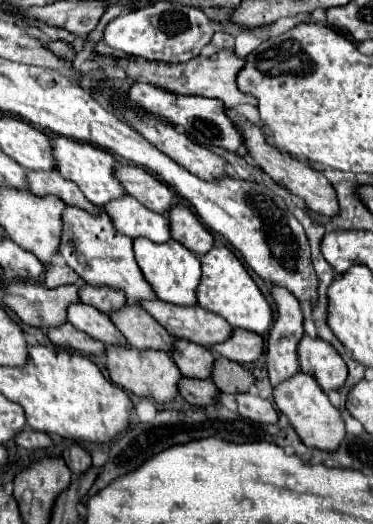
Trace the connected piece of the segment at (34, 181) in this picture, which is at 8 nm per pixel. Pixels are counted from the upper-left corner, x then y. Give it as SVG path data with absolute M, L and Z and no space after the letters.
M29 170L27 184L29 190L37 196L55 194L69 206L77 206L87 212L99 212L99 208L93 208L93 204L79 192L77 184L65 180L57 170Z

